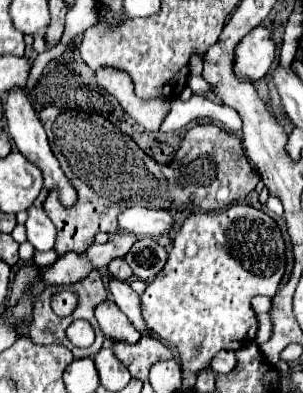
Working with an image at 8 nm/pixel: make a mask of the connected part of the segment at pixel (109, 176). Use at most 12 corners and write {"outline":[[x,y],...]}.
{"outline":[[101,115],[39,117],[79,193],[43,205],[85,253],[125,207],[219,211],[257,187],[241,139],[195,125],[173,169]]}

